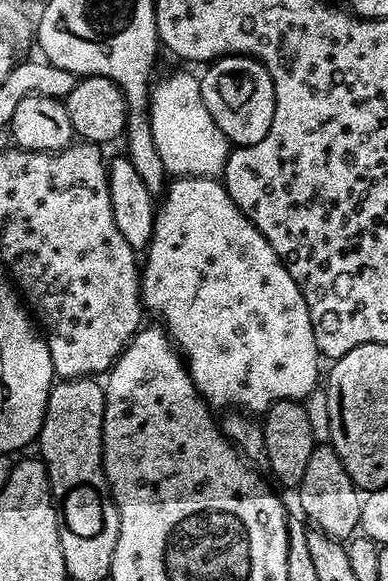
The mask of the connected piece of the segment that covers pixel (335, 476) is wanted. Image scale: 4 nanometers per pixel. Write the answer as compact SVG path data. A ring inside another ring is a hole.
M321 442L311 450L307 471L303 473L300 484L296 485L295 492L298 502L301 503L299 511L302 517L324 536L345 542L358 531L363 496L351 474L347 474L332 444Z

